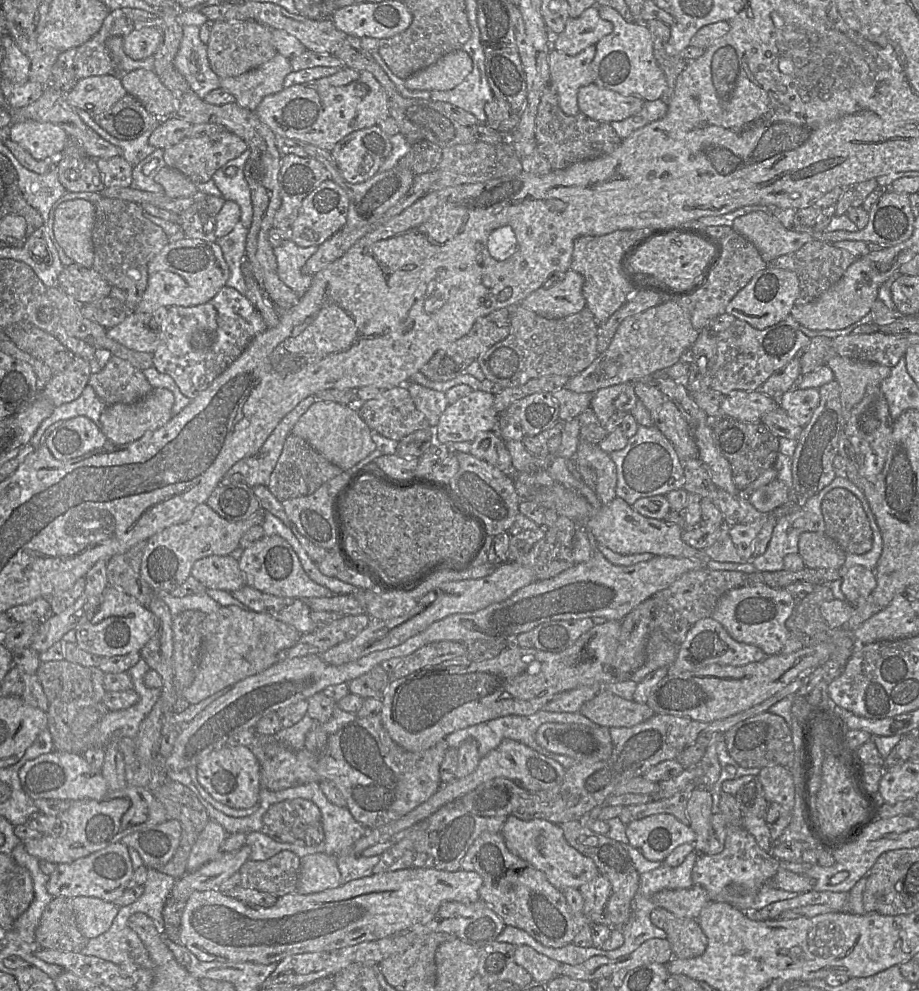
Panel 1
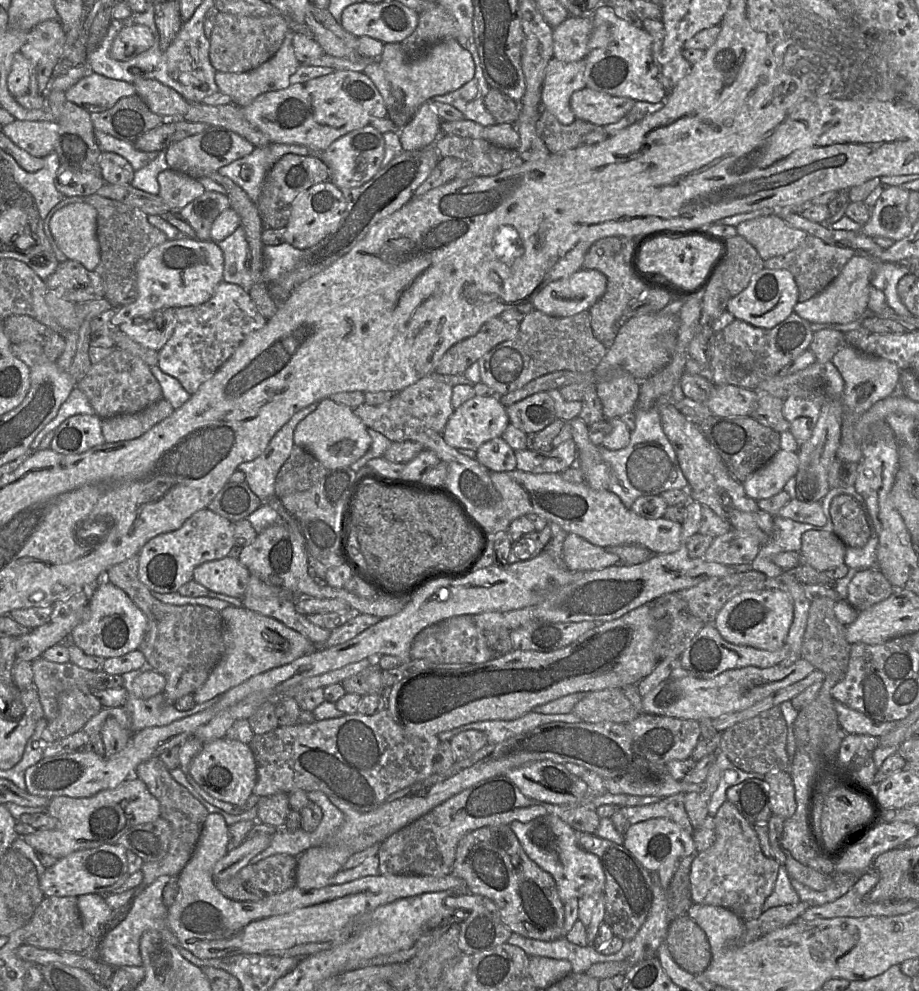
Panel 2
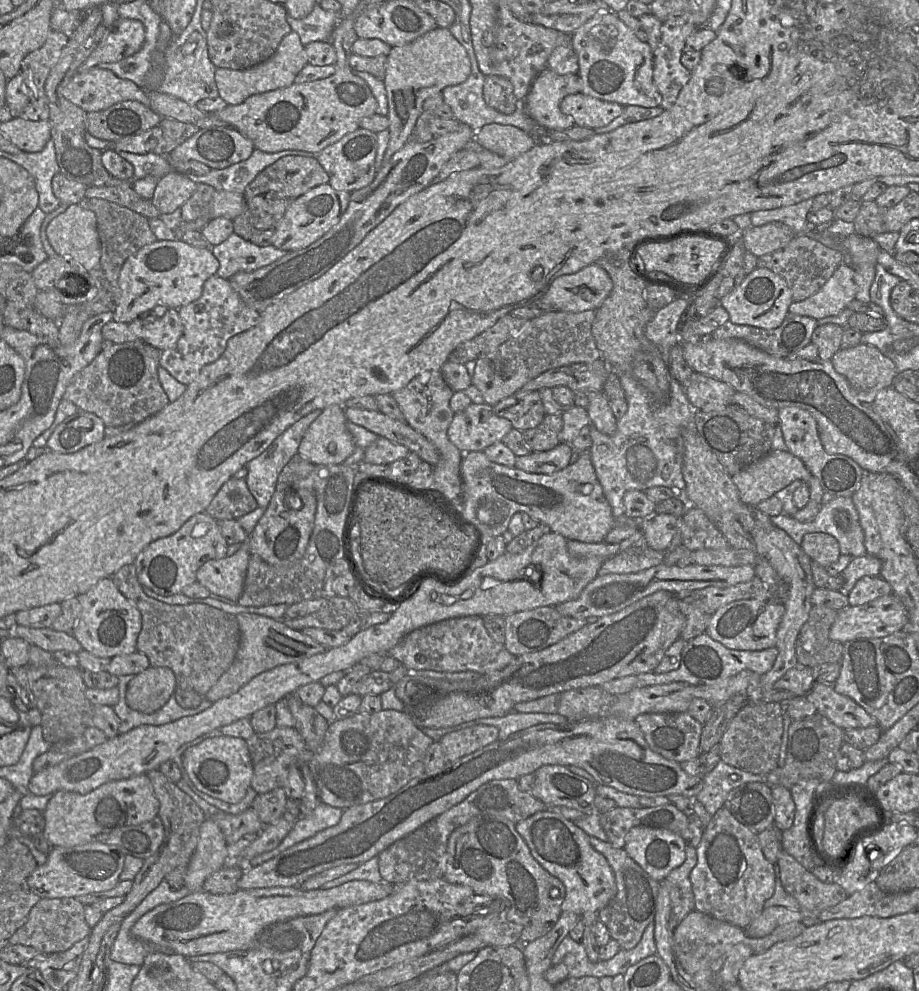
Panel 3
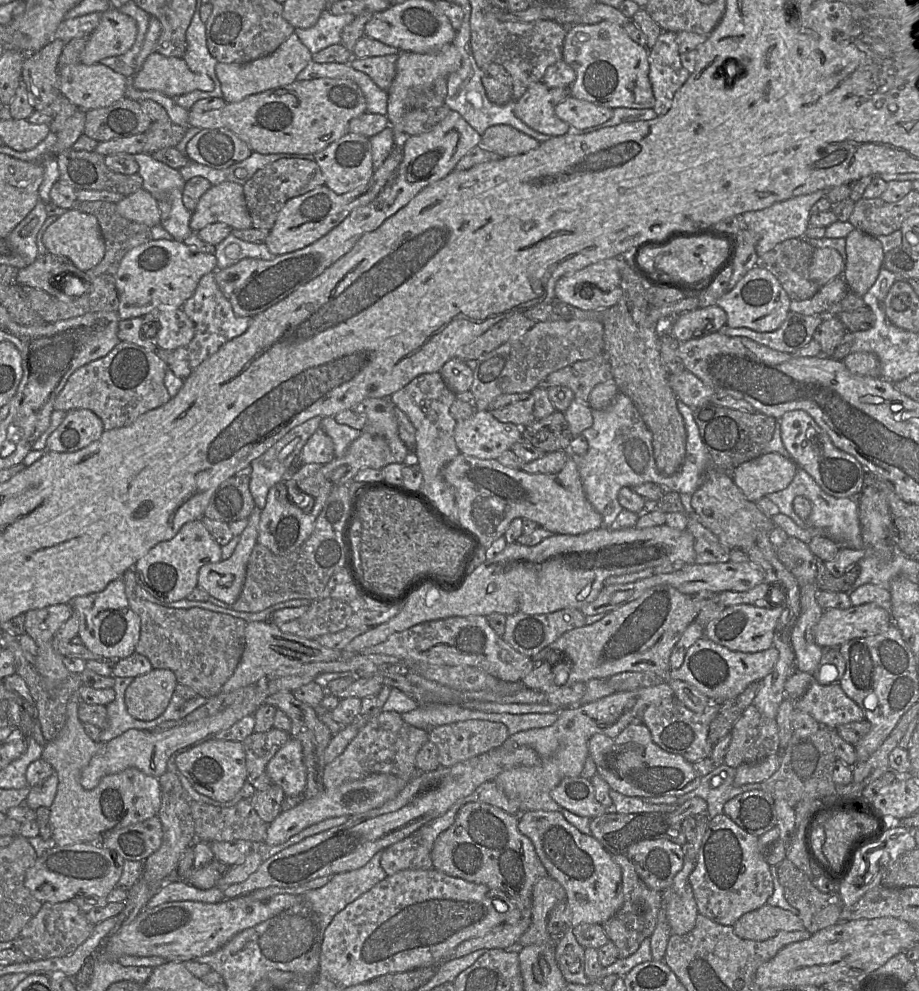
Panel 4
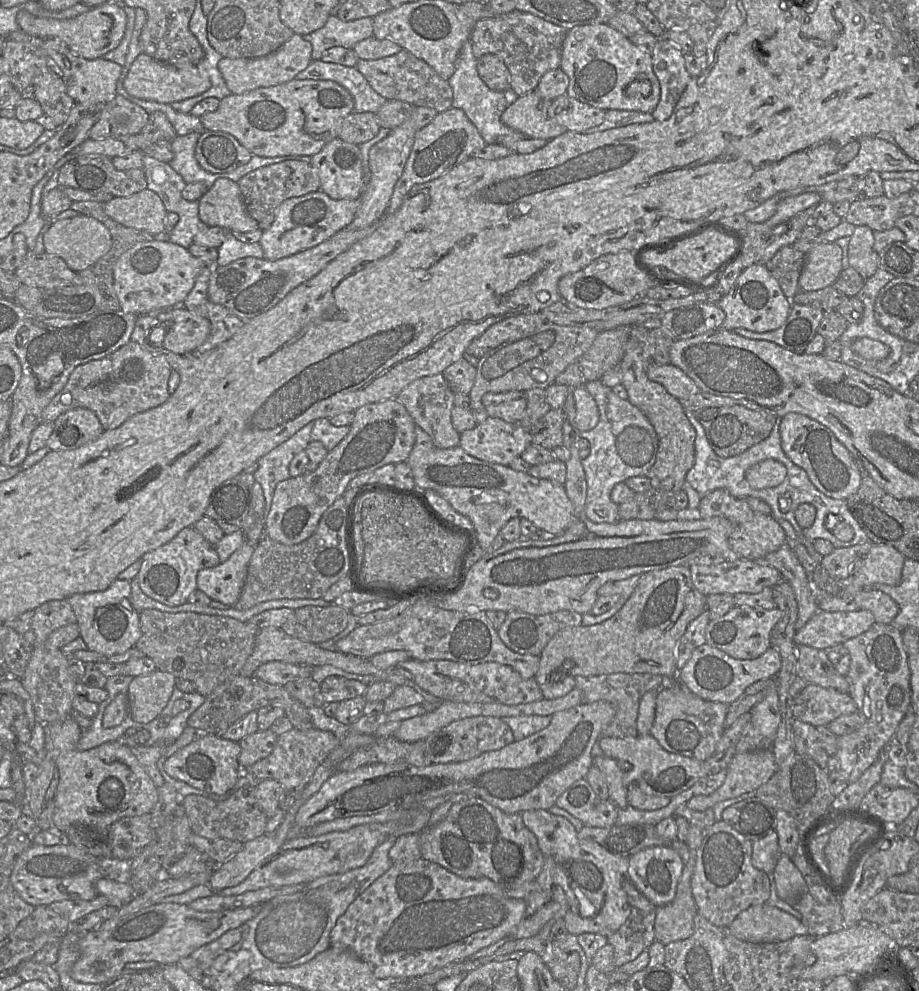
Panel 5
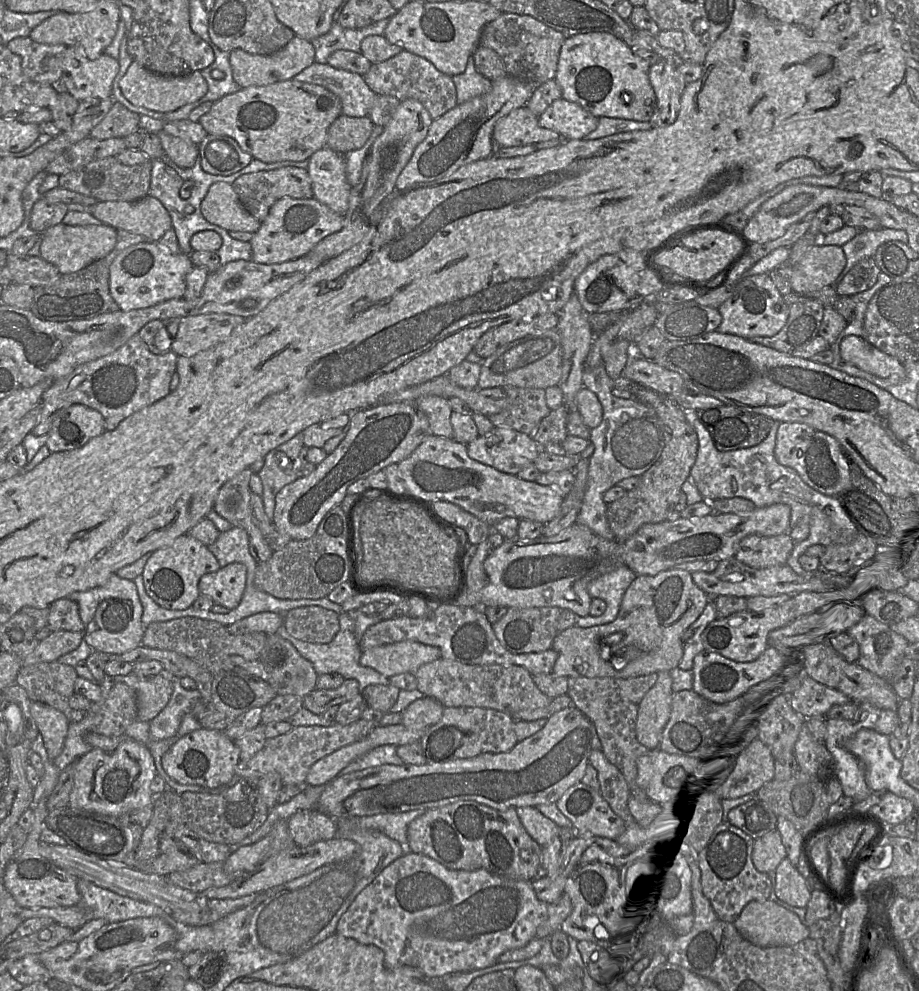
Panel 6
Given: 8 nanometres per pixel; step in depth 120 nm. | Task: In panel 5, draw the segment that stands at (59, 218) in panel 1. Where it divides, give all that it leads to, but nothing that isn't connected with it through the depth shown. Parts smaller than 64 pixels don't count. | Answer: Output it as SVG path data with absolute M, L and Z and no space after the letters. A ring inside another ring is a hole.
M79 215L54 221L46 231L43 238L45 252L63 259L67 266L78 273L95 264L103 257L112 246L112 239L109 229L97 219Z

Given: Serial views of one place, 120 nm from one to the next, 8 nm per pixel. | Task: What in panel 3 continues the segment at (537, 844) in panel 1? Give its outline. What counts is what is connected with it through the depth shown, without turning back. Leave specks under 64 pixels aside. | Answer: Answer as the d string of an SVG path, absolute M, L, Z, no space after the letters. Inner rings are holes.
M547 808L516 823L515 828L527 843L532 856L538 863L564 884L566 895L562 903L562 911L574 912L580 917L585 912L598 913L614 898L617 892L617 886L615 875L610 864L600 852L592 847L590 836L577 827L573 821Z

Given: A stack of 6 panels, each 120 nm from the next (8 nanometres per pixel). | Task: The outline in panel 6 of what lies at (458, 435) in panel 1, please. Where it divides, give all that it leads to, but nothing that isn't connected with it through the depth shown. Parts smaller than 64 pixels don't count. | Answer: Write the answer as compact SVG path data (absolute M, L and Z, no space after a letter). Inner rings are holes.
M495 426L487 434L479 435L475 440L467 444L467 452L470 458L501 472L513 475L533 464L540 451L541 446L531 436L510 428Z

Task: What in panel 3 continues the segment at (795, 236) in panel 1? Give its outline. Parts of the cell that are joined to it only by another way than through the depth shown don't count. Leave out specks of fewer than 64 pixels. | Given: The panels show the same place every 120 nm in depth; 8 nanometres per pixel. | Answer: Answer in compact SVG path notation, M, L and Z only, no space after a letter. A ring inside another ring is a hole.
M771 222L762 226L751 226L741 231L738 236L746 251L760 257L784 247L795 235L785 224Z

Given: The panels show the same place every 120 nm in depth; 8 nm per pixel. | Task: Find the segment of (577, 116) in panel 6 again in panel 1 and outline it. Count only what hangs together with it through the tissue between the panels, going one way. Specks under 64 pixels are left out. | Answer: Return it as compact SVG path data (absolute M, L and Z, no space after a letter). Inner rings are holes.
M595 83L578 90L579 111L597 121L611 123L636 115L644 100L636 96L624 96L615 91L601 88Z

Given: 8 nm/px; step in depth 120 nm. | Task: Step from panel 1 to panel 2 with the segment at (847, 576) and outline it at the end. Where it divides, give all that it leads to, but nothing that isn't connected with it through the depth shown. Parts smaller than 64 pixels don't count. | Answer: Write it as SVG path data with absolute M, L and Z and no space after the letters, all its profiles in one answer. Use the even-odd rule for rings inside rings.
M877 567L862 569L848 585L846 600L858 612L890 597L895 588Z

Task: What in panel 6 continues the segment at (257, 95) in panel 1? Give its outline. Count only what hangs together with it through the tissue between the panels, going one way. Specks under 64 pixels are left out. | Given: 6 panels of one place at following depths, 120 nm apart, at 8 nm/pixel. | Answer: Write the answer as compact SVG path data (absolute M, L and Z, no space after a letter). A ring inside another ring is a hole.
M295 35L282 49L270 55L250 54L242 49L234 49L230 52L229 63L234 81L241 88L247 88L291 80L295 75L312 65L315 62L314 58L315 48L311 41Z

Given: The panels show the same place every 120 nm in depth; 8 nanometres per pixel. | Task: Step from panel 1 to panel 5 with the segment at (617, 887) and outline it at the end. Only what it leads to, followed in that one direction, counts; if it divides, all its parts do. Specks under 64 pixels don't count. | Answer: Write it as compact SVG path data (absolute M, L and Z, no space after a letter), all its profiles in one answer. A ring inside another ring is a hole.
M631 881L627 884L626 892L630 915L615 933L607 937L607 942L614 949L616 969L636 959L655 941L654 921L657 907Z

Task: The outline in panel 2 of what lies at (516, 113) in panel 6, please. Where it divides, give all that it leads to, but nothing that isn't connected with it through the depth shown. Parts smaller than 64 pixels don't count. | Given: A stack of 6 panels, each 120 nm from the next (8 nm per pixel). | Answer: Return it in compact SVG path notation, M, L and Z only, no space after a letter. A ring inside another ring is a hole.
M552 57L545 70L542 109L550 112L564 125L570 125L576 120L570 99L575 91L586 87L585 68L585 58L567 63Z

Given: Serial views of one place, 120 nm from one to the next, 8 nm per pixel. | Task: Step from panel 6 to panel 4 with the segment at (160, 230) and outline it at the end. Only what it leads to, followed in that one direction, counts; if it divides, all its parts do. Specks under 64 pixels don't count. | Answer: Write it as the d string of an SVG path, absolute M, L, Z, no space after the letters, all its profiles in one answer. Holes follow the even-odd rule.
M141 188L116 203L117 212L124 218L154 227L161 224L160 210L153 195Z

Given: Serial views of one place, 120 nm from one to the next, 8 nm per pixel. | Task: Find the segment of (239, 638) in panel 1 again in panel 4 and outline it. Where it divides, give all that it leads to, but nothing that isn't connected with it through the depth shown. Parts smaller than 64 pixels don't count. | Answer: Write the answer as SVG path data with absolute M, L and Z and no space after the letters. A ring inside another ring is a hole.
M271 621L247 623L245 629L245 649L233 675L222 686L221 692L228 693L239 688L267 680L267 675L280 667L303 665L312 662L330 662L340 658L342 651L321 645L316 639L307 639L280 630Z

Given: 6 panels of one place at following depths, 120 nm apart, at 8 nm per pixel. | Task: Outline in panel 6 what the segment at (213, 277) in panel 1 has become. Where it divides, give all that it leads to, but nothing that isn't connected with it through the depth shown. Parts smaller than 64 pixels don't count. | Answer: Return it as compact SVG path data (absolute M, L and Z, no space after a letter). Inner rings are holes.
M138 243L124 249L110 265L110 294L122 311L130 311L154 306L170 299L180 299L186 292L186 276L194 267L190 255L172 254L156 243Z

